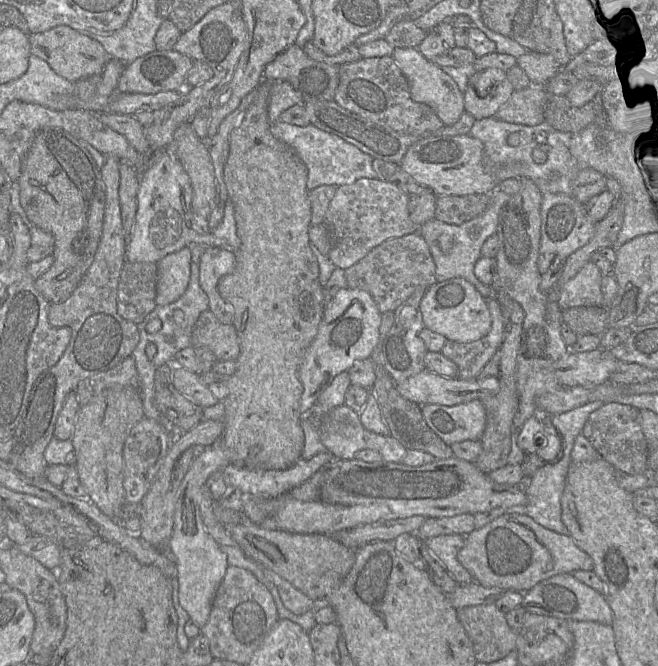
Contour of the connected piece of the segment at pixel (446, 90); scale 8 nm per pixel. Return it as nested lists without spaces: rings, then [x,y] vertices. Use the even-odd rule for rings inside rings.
[[[394,48],[392,57],[405,76],[415,102],[428,105],[444,125],[453,125],[460,119],[465,111],[464,94],[442,67],[426,59],[417,48]]]

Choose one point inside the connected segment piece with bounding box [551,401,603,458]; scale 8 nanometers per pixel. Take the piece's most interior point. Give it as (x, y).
(568, 425)

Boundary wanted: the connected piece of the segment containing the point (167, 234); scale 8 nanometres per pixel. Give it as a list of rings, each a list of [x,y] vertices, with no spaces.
[[[164,150],[141,175],[137,190],[137,211],[133,230],[126,243],[127,262],[158,262],[191,243],[202,247],[225,247],[221,239],[201,222],[192,210],[193,190],[183,165],[173,153]]]

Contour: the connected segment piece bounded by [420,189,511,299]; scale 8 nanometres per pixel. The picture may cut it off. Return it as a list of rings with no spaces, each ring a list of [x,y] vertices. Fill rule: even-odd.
[[[496,189],[492,192],[490,206],[482,214],[471,220],[460,225],[454,225],[433,219],[421,226],[420,234],[426,240],[435,263],[437,282],[457,277],[463,278],[470,282],[484,299],[496,299],[493,287],[480,282],[475,275],[474,268],[477,260],[481,257],[481,248],[484,242],[488,237],[496,233],[501,208],[510,197],[511,195]],[[442,233],[450,234],[454,239],[454,246],[448,253],[443,253],[438,246],[437,239]]]

